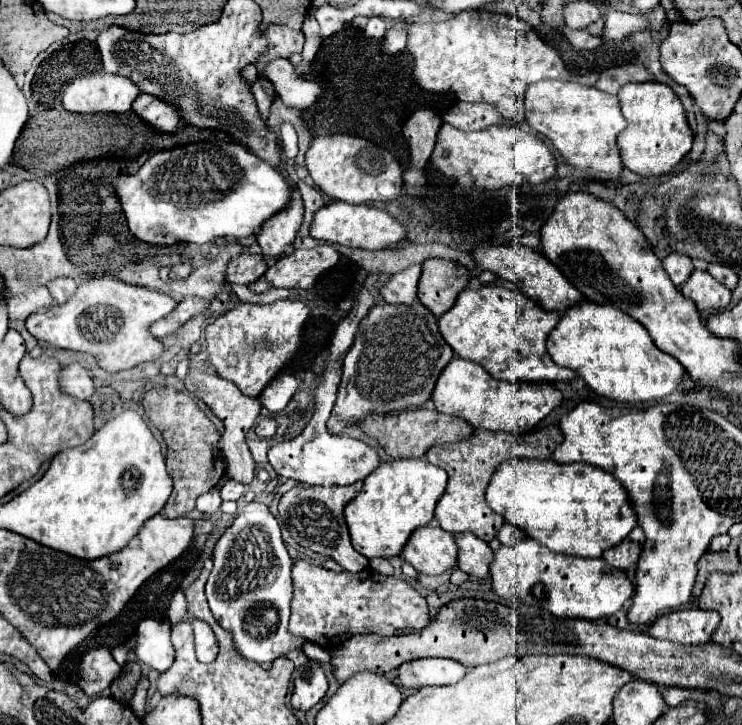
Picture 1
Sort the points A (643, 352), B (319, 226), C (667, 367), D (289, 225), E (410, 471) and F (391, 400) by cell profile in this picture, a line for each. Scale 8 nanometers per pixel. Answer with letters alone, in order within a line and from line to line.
A C
B
D
E
F

